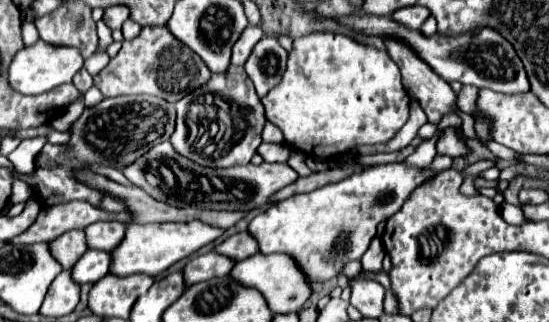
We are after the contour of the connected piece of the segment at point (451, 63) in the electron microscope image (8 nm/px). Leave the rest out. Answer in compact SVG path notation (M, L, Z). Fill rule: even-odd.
M336 16L340 22L346 22L354 26L356 30L362 30L366 34L378 34L378 36L396 36L398 40L410 44L410 48L416 50L416 54L428 62L436 74L440 74L446 82L458 80L462 84L470 84L476 88L490 88L500 94L526 94L530 92L530 82L526 78L524 66L520 58L516 56L512 44L504 40L496 30L492 28L478 28L470 34L462 34L458 38L448 36L422 36L418 30L408 30L402 24L394 22L392 18L380 18L380 16Z

